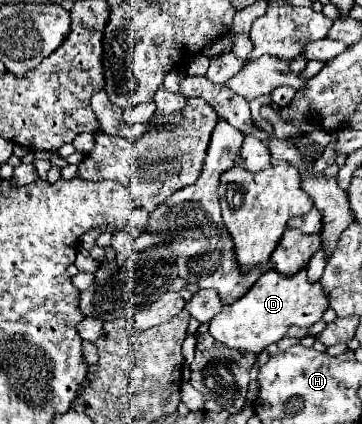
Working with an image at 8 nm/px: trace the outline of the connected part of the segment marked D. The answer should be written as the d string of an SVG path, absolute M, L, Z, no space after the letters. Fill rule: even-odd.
M268 270L238 302L222 306L222 312L210 322L210 334L240 354L260 354L266 346L284 338L290 326L312 326L318 322L326 308L328 302L326 294L322 294L322 286L310 284L306 270L290 278Z

